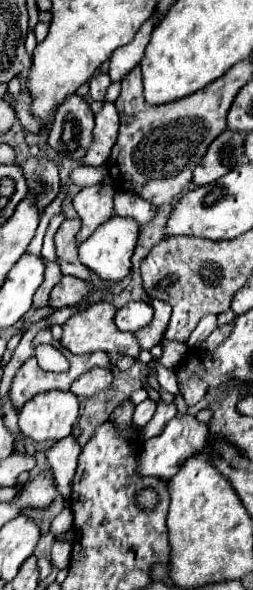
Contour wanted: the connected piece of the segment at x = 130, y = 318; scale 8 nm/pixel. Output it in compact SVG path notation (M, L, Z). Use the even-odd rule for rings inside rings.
M143 300L127 302L123 308L117 310L115 316L115 324L123 332L137 332L147 324L151 324L151 320L153 320L153 308Z

